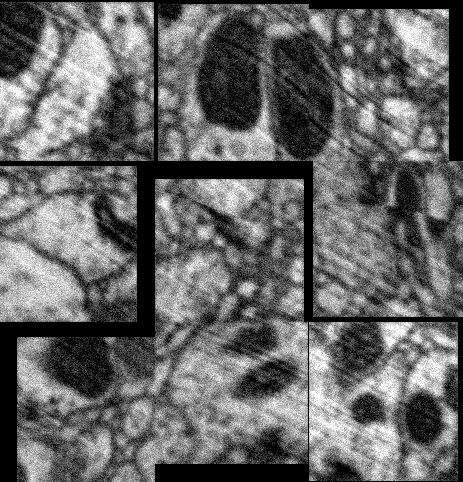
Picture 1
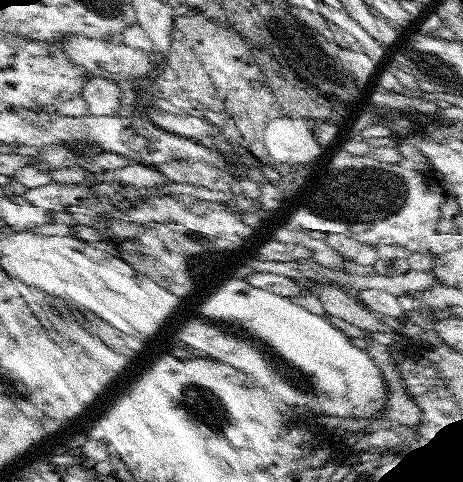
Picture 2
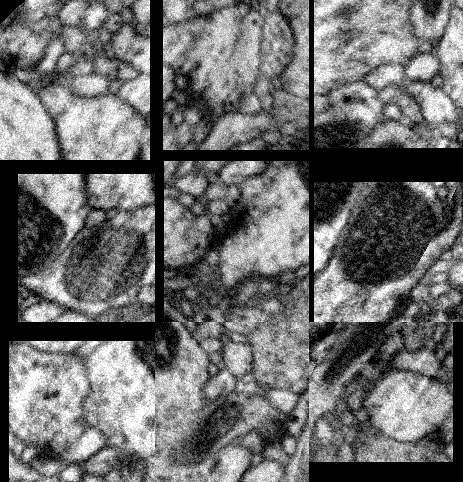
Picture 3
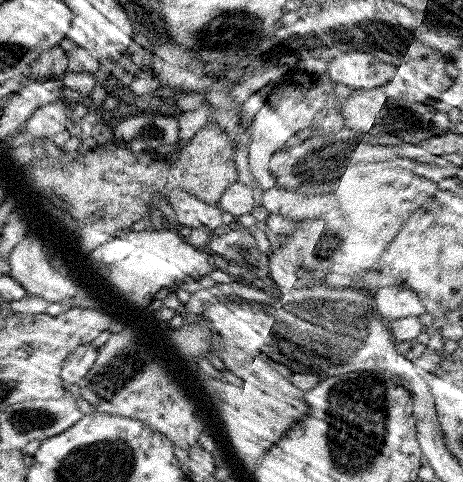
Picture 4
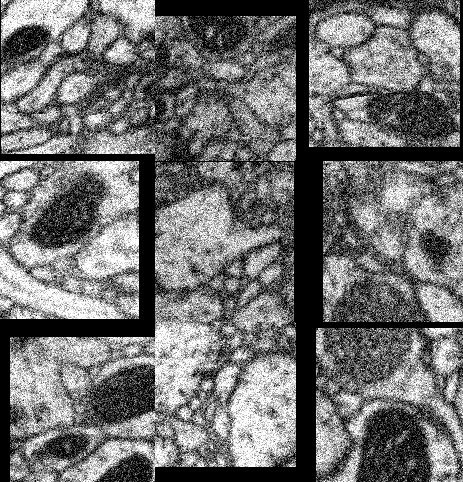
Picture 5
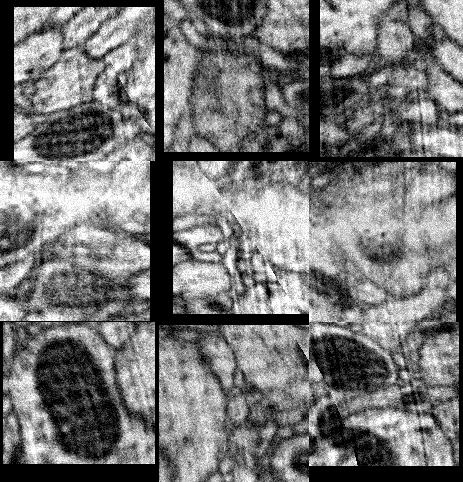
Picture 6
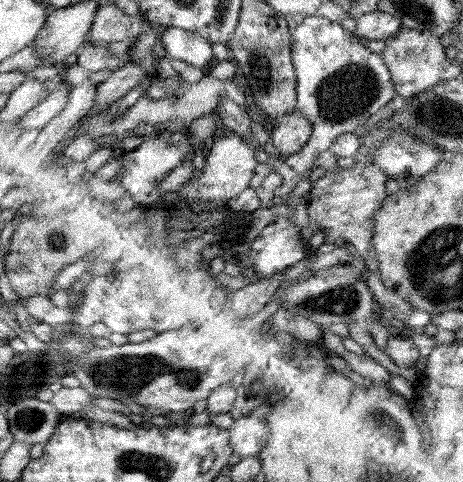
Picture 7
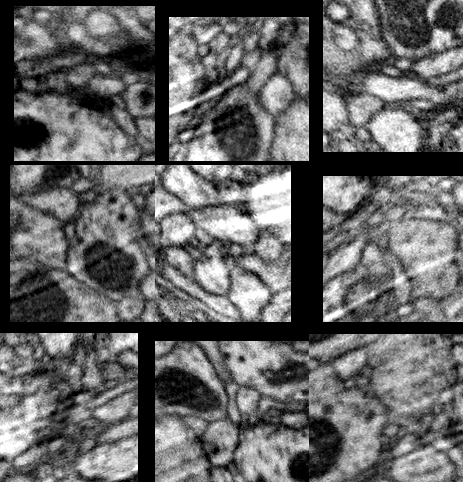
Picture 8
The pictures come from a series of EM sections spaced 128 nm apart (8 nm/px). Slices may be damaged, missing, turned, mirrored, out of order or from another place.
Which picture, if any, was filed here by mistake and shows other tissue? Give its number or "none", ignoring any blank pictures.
2

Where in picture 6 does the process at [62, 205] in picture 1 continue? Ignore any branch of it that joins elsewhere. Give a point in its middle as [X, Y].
[174, 402]

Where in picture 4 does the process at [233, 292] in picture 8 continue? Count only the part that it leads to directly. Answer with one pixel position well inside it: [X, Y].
[33, 94]

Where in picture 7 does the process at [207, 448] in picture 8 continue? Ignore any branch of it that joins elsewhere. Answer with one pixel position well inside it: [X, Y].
[250, 437]

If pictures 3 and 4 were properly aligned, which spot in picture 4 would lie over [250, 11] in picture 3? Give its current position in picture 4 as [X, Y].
[85, 402]

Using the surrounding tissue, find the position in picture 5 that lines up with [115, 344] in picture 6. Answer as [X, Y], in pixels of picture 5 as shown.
[351, 421]

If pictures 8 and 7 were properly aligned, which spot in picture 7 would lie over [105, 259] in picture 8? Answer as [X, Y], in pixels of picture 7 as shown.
[353, 85]

